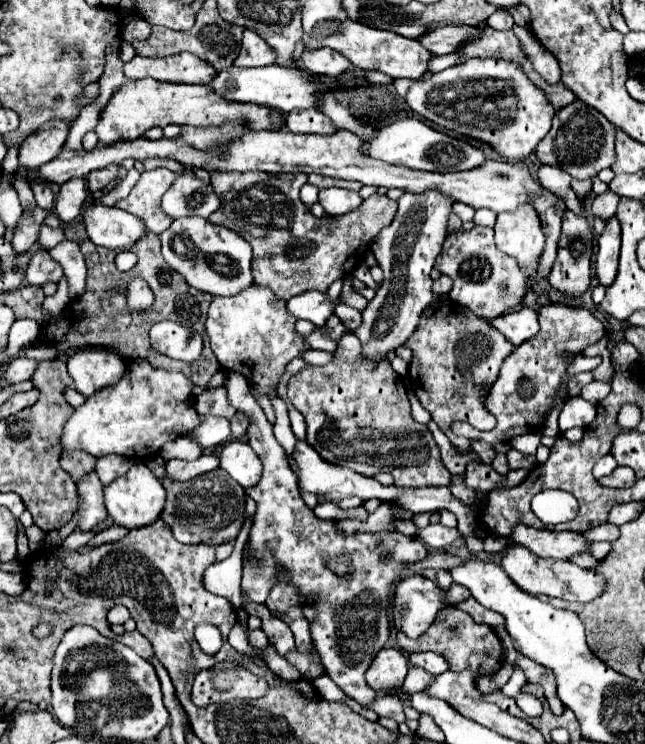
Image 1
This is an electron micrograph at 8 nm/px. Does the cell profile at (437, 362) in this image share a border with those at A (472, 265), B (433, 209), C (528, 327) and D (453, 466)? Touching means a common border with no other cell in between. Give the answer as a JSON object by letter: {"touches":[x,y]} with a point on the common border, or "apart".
{"A":{"touches":[466,307]},"B":{"touches":[419,321]},"C":{"touches":[500,332]},"D":{"touches":[448,438]}}

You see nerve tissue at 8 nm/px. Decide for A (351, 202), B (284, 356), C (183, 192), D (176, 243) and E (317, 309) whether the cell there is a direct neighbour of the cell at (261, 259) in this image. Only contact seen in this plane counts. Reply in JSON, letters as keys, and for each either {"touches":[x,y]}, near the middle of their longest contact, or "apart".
{"A":{"touches":[345,213]},"B":{"touches":[271,290]},"C":{"touches":[217,198]},"D":{"touches":[243,238]},"E":{"touches":[306,291]}}

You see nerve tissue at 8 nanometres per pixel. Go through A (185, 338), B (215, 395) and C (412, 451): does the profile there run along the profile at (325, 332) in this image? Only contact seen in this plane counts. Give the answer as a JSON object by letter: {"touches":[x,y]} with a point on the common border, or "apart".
{"A":"apart","B":"apart","C":{"touches":[338,340]}}

